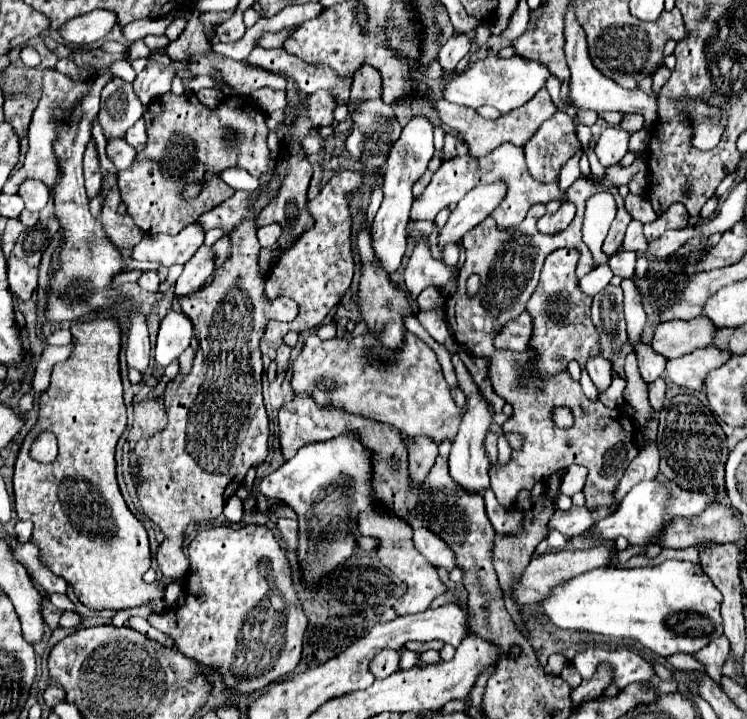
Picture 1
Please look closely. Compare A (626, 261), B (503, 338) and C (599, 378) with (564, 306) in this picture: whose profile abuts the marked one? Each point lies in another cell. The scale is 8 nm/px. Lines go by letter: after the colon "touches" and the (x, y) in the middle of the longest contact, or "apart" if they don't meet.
A: apart
B: touches (532, 327)
C: touches (588, 357)

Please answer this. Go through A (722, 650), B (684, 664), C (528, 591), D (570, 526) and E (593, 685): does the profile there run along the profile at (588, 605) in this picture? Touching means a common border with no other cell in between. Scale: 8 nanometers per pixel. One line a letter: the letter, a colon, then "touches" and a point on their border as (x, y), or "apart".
A: touches (707, 644)
B: touches (678, 652)
C: touches (579, 575)
D: apart
E: apart

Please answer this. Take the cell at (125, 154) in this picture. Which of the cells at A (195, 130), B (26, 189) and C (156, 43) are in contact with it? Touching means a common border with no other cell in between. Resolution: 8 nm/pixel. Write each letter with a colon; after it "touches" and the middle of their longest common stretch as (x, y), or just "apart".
A: touches (131, 166)
B: apart
C: apart

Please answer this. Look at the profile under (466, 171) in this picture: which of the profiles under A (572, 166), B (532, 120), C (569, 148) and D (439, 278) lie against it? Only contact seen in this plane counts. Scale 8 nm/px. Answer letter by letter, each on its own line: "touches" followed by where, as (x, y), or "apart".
A: touches (560, 188)
B: touches (495, 148)
C: touches (531, 174)
D: touches (426, 219)

